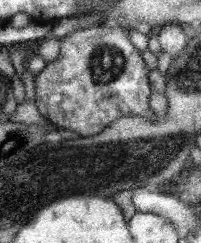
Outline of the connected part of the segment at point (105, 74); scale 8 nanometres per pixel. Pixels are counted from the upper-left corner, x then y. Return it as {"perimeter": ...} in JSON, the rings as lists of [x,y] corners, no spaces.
{"perimeter":[[[95,25],[68,32],[60,38],[57,58],[45,63],[39,72],[32,72],[32,76],[35,91],[32,102],[39,114],[56,128],[67,128],[80,137],[96,135],[121,116],[157,118],[147,104],[147,68],[121,27]]]}

